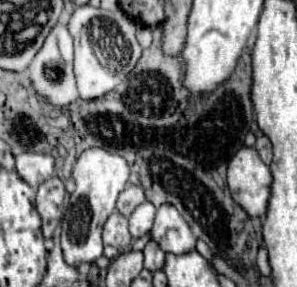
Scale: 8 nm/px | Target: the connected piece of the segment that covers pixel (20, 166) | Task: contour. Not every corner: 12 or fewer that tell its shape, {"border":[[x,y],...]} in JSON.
{"border":[[49,153],[17,155],[17,173],[33,187],[53,175]]}

